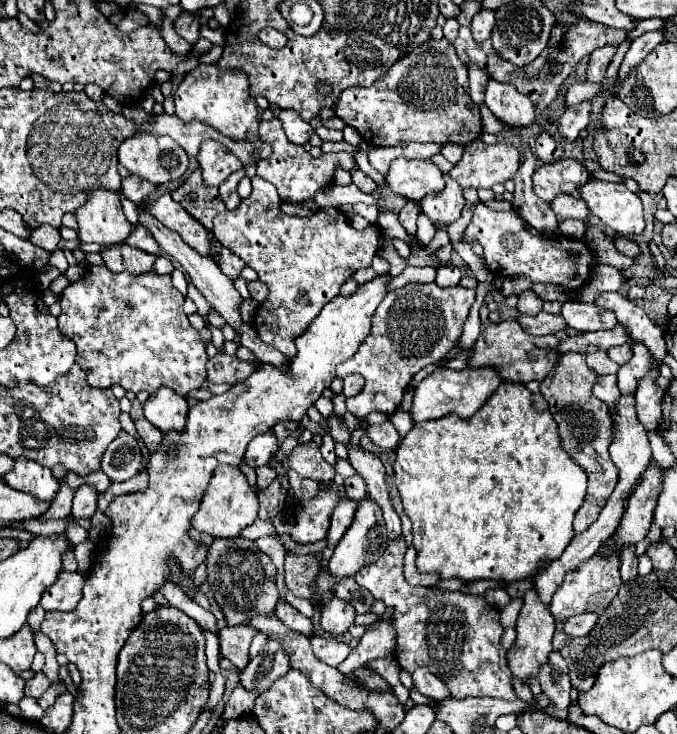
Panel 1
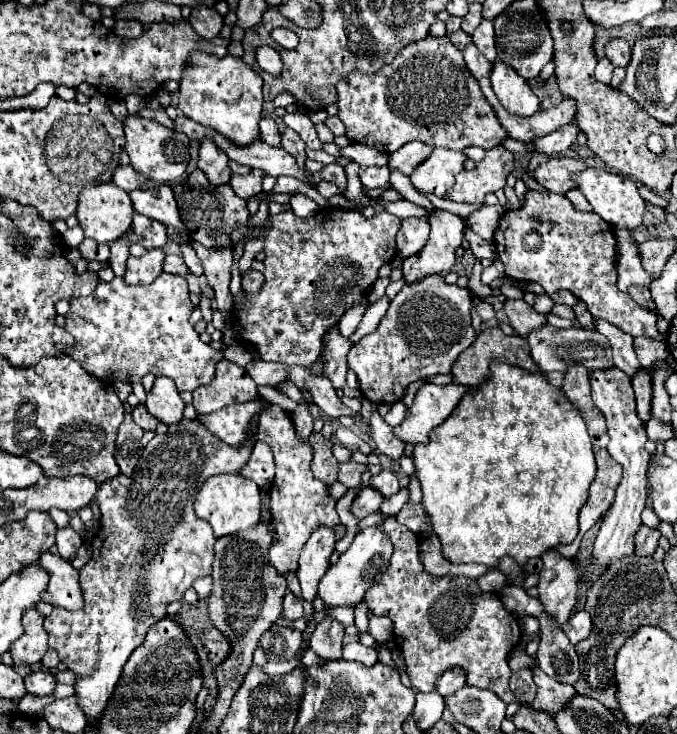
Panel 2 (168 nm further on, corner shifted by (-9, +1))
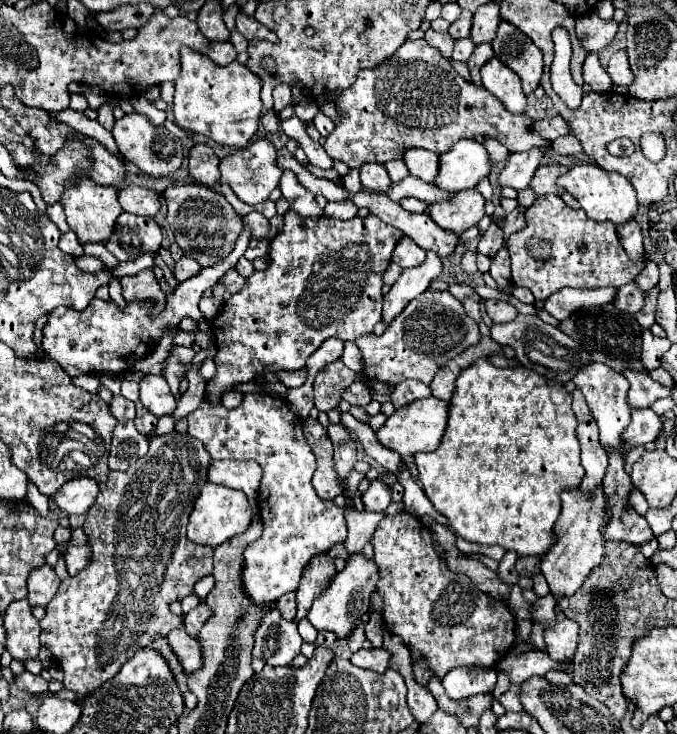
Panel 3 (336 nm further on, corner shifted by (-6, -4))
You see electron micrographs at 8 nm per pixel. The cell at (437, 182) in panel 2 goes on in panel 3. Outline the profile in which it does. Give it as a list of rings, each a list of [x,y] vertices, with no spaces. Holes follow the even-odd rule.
[[[461,139],[453,149],[441,155],[441,169],[435,183],[445,191],[473,189],[491,173],[489,153],[475,139]]]

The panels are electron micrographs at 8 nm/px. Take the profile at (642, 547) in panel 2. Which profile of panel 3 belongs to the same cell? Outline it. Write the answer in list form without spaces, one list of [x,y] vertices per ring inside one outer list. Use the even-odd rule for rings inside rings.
[[[615,449],[607,451],[607,471],[603,477],[605,495],[609,505],[609,523],[605,527],[605,539],[609,541],[629,541],[633,545],[643,545],[653,539],[653,531],[643,515],[639,515],[631,503],[629,493],[633,489],[629,475],[623,469],[623,457]]]

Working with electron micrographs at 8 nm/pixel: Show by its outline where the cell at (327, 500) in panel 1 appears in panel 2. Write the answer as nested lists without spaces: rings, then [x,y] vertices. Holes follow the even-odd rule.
[[[316,528],[310,540],[304,544],[300,552],[300,566],[298,566],[298,580],[302,586],[302,596],[306,600],[314,600],[318,592],[318,582],[330,566],[330,554],[334,552],[334,530],[332,528]]]

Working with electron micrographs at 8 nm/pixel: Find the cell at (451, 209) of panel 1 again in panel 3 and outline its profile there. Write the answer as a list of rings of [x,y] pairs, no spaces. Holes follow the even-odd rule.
[[[427,253],[425,265],[405,269],[389,293],[383,297],[381,321],[385,323],[385,327],[407,307],[411,299],[419,297],[439,273],[441,273],[441,259],[435,253]]]

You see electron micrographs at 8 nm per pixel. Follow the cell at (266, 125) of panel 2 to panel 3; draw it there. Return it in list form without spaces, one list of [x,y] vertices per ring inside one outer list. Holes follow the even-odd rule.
[[[269,109],[267,113],[263,113],[263,117],[261,117],[261,125],[265,127],[265,131],[267,133],[275,133],[277,129],[279,129],[279,115],[277,115],[277,111],[275,109]]]

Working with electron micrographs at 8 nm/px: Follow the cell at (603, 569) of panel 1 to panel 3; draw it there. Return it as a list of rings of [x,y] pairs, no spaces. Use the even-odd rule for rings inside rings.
[[[589,363],[589,365],[579,369],[579,373],[573,377],[573,383],[585,395],[589,411],[599,425],[601,445],[611,445],[617,451],[621,451],[621,445],[623,445],[621,443],[621,433],[629,425],[629,417],[631,417],[631,409],[627,405],[629,381],[621,373],[615,373],[611,367],[607,367],[603,363]]]

